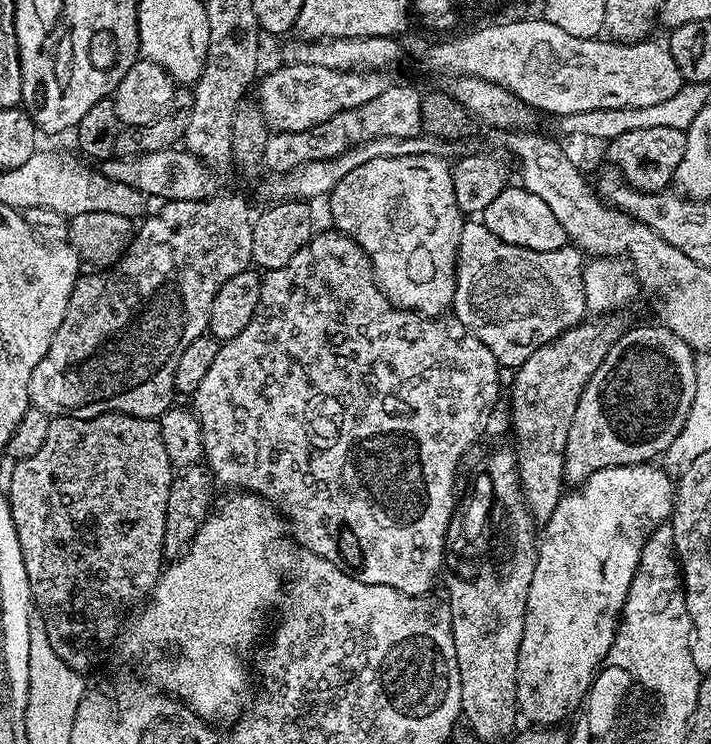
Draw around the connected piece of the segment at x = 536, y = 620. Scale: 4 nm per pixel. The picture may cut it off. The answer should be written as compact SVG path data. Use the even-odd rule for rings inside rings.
M652 462L598 470L575 490L565 491L558 502L550 526L543 529L538 540L540 553L534 566L536 576L530 578L530 594L526 598L528 619L518 652L518 708L521 713L528 712L533 725L563 725L564 719L583 705L592 688L592 680L616 637L616 625L634 570L638 570L642 546L646 546L648 535L671 517L673 503L673 477Z

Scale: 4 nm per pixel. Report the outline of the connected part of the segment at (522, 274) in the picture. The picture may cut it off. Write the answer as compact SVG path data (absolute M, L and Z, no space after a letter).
M482 222L465 223L460 245L456 251L456 285L451 311L454 319L462 322L494 354L494 358L505 369L519 368L534 350L546 346L566 330L584 323L588 307L584 293L585 253L575 246L558 250L526 250L522 246L510 246L502 242L498 234L490 234Z

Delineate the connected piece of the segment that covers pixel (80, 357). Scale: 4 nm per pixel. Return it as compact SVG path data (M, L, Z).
M216 195L161 203L164 205L160 213L149 215L141 228L139 225L127 251L111 270L92 270L89 276L88 273L81 275L74 294L70 294L66 318L62 318L62 326L58 326L50 350L46 350L46 358L42 358L42 362L34 366L34 374L30 374L31 407L41 408L53 418L73 416L83 420L107 412L156 420L167 408L173 407L178 362L186 346L208 332L214 294L218 294L222 282L252 264L254 212L240 196Z

